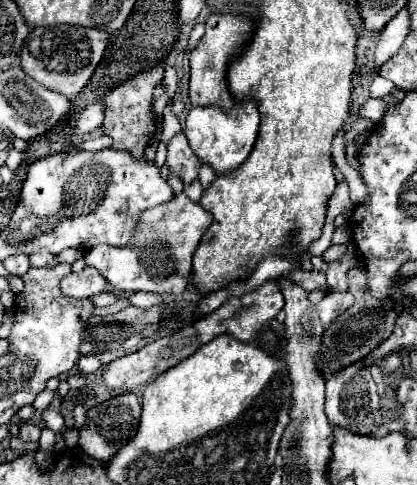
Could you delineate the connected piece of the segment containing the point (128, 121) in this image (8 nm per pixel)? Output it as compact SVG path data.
M158 64L156 68L148 72L140 72L134 78L122 82L118 88L110 92L110 96L104 98L104 122L102 122L102 132L112 138L112 148L116 150L126 150L134 158L144 158L144 148L156 134L156 120L152 114L152 90L154 86L160 84L164 78L164 68Z

